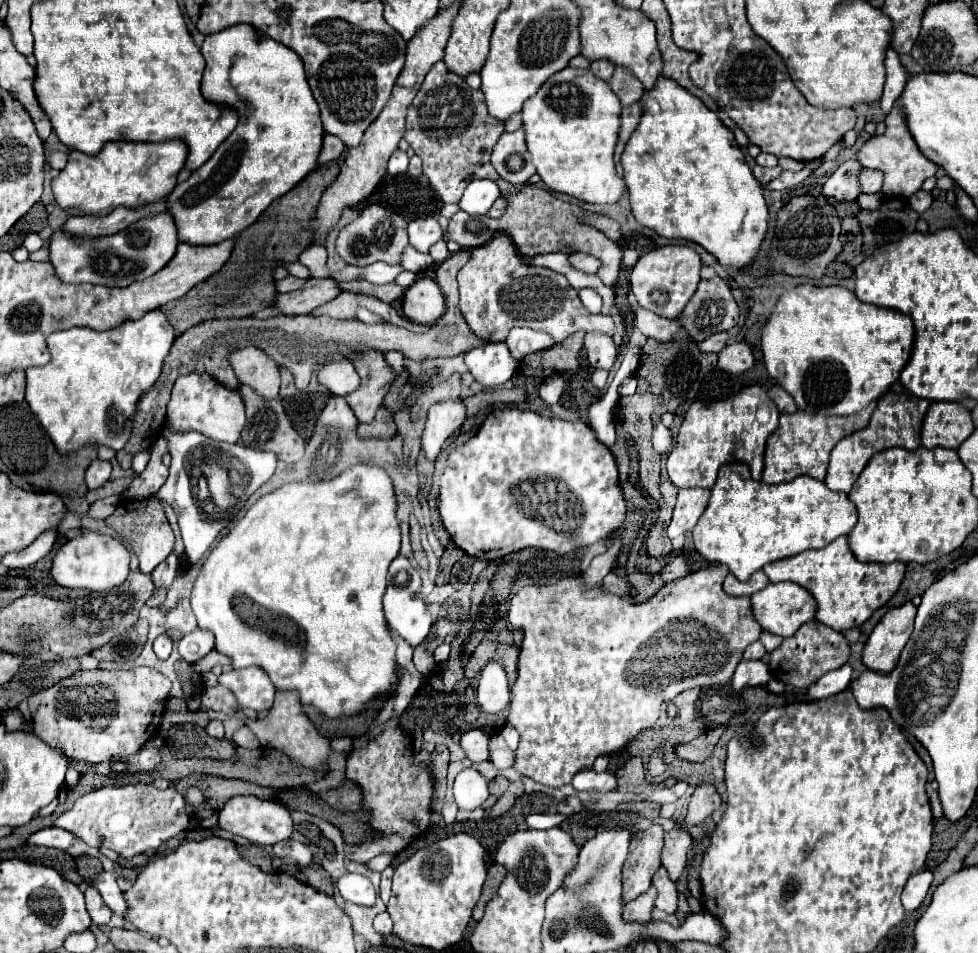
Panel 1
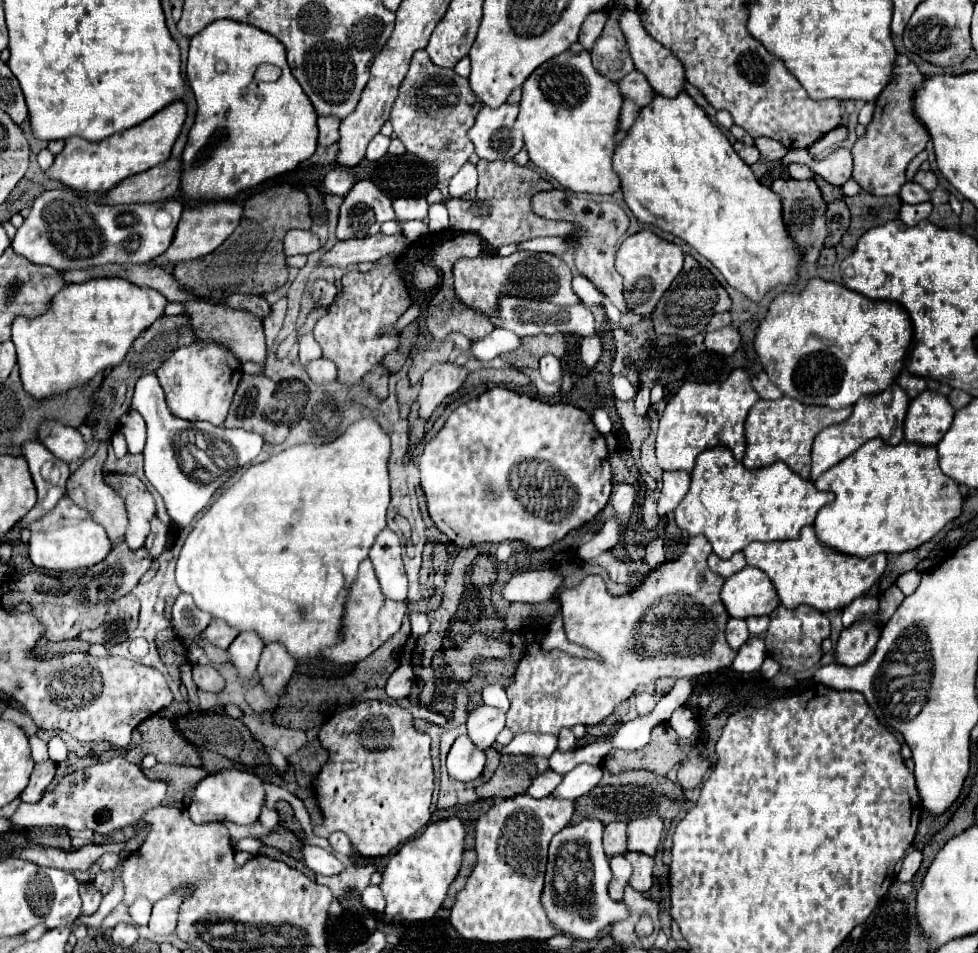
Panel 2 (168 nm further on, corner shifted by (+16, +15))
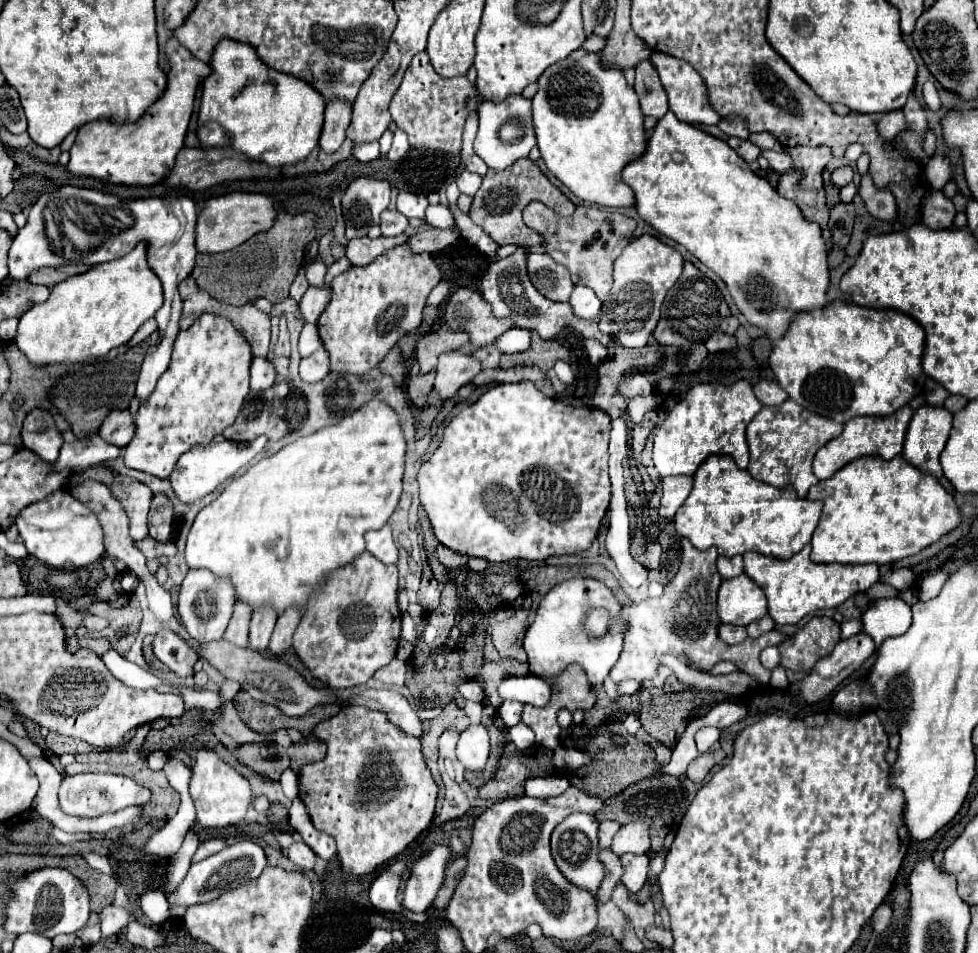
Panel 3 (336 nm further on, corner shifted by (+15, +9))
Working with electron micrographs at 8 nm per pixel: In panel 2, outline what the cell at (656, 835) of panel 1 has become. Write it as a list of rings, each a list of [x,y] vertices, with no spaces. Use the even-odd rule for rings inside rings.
[[[610,822],[604,826],[604,850],[606,856],[626,854],[626,824],[624,822]]]

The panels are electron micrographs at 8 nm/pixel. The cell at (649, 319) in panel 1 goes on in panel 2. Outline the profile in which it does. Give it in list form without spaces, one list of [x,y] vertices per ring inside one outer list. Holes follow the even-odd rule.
[[[564,190],[538,192],[536,196],[532,196],[532,212],[542,218],[550,218],[550,220],[566,220],[576,226],[578,234],[572,234],[572,238],[568,240],[570,246],[574,248],[576,270],[582,276],[586,276],[600,292],[604,292],[608,296],[608,300],[620,312],[626,312],[624,296],[622,296],[622,276],[618,276],[618,272],[614,268],[616,242],[622,238],[622,234],[630,226],[626,212],[614,202],[594,202],[594,200],[586,200],[582,196],[576,196],[572,192],[564,192]]]

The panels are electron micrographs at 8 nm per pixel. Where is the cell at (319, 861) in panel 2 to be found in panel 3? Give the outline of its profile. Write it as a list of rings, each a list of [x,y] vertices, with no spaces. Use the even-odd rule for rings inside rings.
[[[295,842],[287,848],[287,856],[293,864],[297,864],[299,868],[303,870],[313,870],[315,868],[315,860],[317,860],[317,854],[305,844],[305,842]]]

